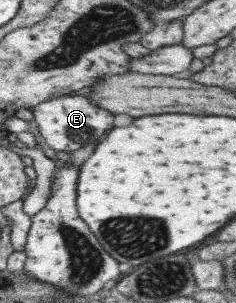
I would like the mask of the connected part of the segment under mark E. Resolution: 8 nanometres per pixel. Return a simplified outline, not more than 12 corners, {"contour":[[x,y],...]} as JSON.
{"contour":[[65,94],[30,110],[55,152],[101,141],[113,123],[87,97]]}

